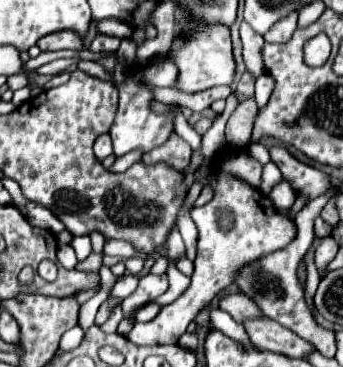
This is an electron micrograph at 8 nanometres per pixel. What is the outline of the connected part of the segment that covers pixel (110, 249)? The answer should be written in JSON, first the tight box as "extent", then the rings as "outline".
{"extent":[103,240,136,258],"outline":[[[107,240],[103,252],[107,255],[121,255],[123,258],[131,258],[136,254],[133,245],[124,240]]]}

